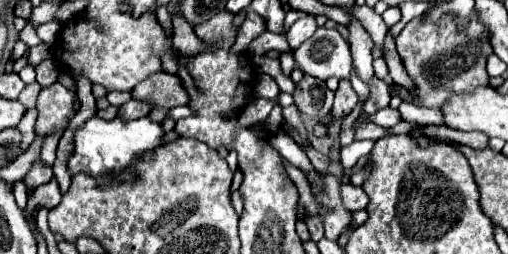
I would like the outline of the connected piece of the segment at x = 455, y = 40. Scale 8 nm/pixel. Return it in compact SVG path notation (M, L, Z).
M414 18L404 26L402 34L398 36L396 50L404 62L406 72L418 86L420 100L412 100L412 96L402 90L402 98L408 102L428 108L442 108L456 94L468 94L476 88L488 86L490 76L486 72L486 58L492 52L492 46L490 42L486 42L486 32L476 18L470 24L470 30L466 30L466 34L454 30L454 22L450 22L450 18L438 24Z

